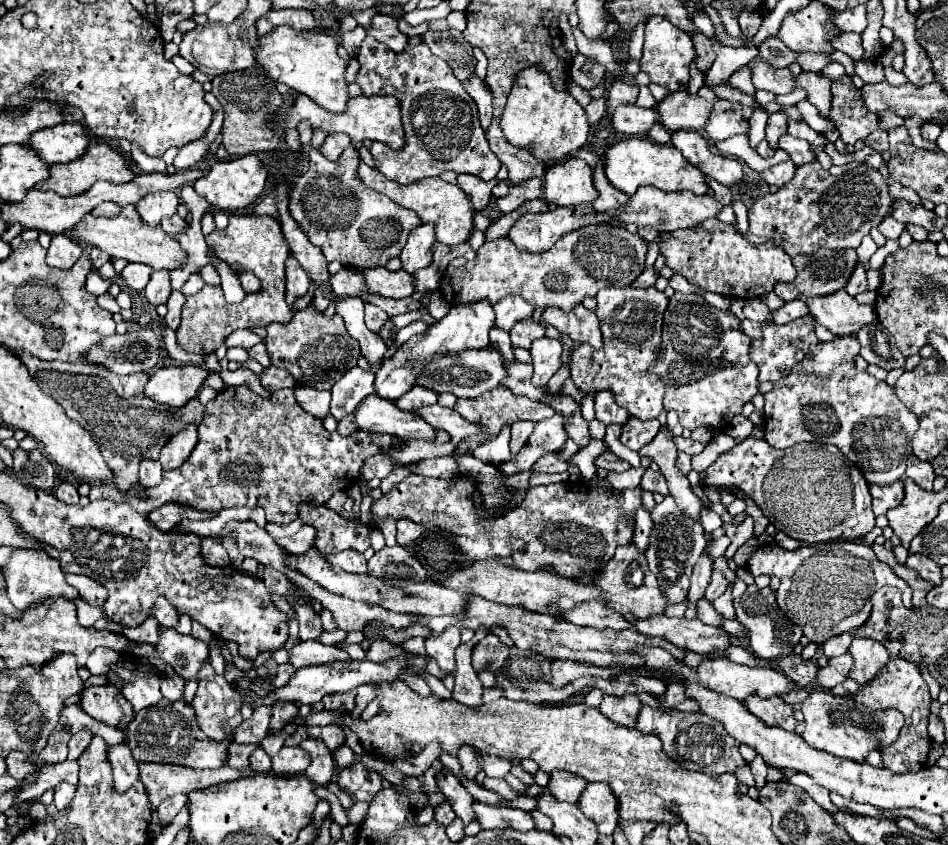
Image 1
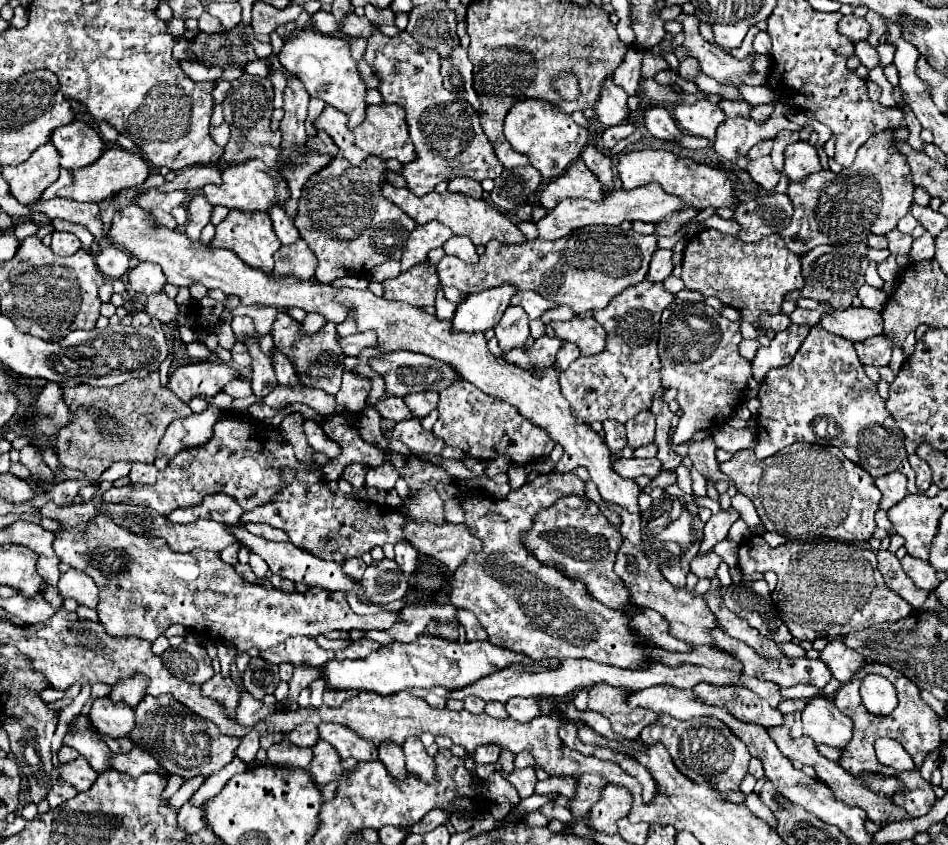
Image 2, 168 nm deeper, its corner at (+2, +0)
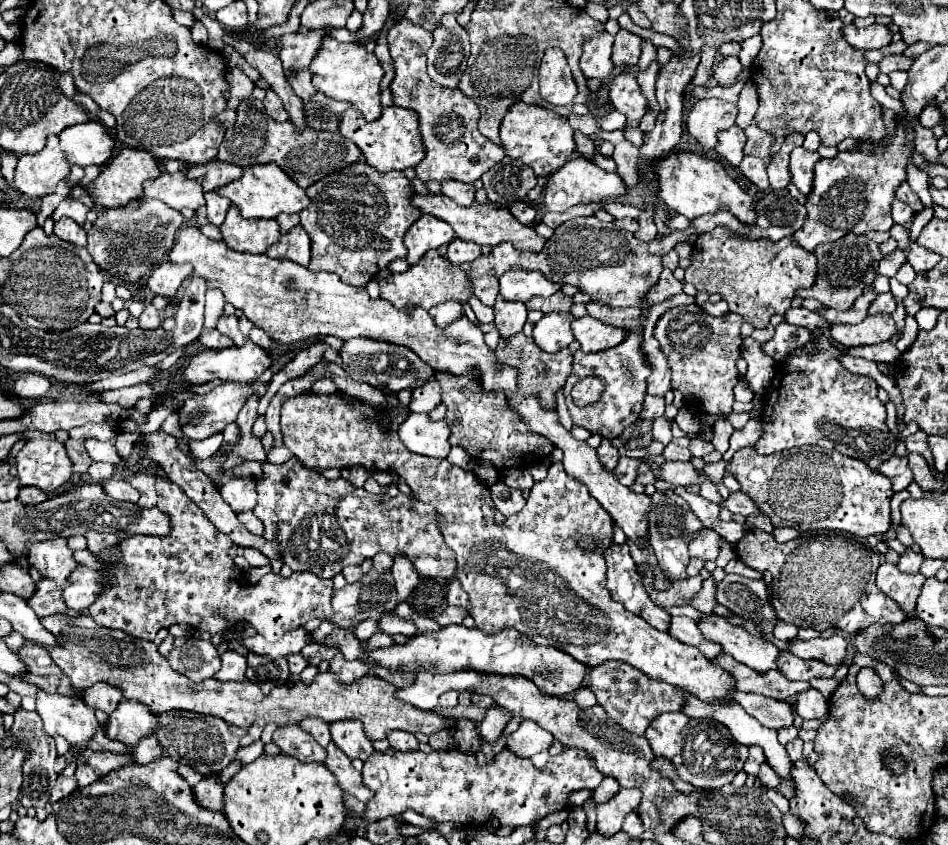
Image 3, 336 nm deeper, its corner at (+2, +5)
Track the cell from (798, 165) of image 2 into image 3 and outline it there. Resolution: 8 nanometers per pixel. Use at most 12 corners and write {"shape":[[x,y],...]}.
{"shape":[[803,146],[791,152],[791,182],[811,192],[813,166],[821,156]]}

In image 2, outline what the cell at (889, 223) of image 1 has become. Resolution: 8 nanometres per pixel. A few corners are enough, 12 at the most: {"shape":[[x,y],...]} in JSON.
{"shape":[[897,229],[887,235],[893,255],[907,255],[913,243],[911,235]]}

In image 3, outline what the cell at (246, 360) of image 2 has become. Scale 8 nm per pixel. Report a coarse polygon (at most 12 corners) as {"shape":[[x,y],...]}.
{"shape":[[203,330],[199,342],[207,348],[235,346],[217,330]]}

